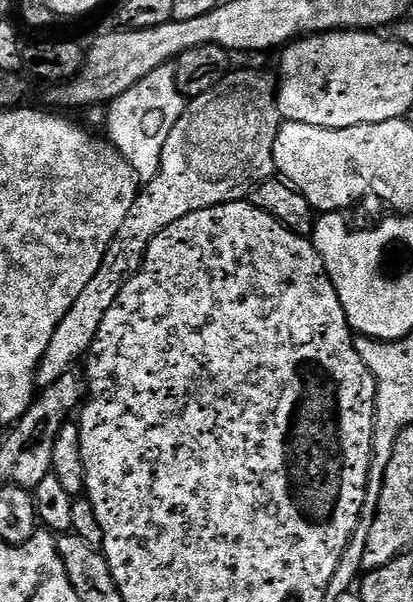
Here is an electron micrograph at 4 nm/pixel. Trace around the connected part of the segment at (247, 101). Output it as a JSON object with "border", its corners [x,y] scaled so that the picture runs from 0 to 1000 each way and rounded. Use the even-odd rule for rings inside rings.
{"border":[[[564,115],[516,150],[448,174],[446,191],[412,213],[412,226],[402,226],[383,292],[332,321],[324,346],[315,346],[315,359],[286,379],[247,445],[228,452],[228,465],[199,478],[199,492],[179,498],[169,518],[131,545],[131,558],[121,558],[121,571],[111,571],[111,585],[87,608],[90,643],[131,638],[211,590],[257,518],[286,498],[286,485],[337,452],[349,420],[383,385],[412,379],[441,359],[550,336],[593,334],[625,306],[668,289],[663,233],[683,208],[671,154],[671,138],[634,118]]]}

